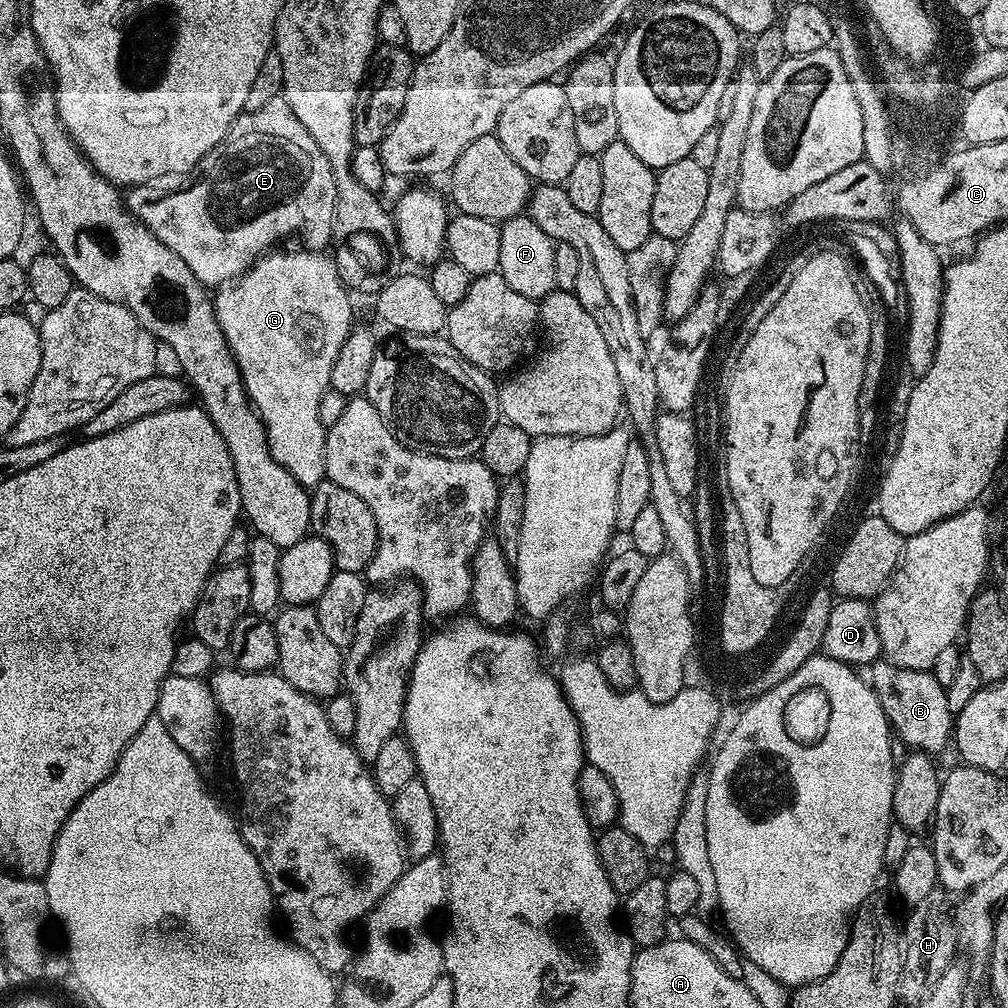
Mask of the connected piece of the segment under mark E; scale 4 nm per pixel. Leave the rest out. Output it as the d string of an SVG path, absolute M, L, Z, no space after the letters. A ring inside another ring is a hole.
M283 95L270 98L270 102L266 102L266 106L262 106L257 112L241 112L230 126L230 130L222 138L222 142L218 142L218 146L214 146L214 150L210 150L190 171L178 174L162 174L162 178L150 178L150 182L131 185L126 192L127 211L131 212L144 227L151 230L174 254L178 254L178 258L182 258L182 262L186 262L186 266L190 266L194 278L198 278L200 284L212 290L219 289L225 284L231 284L237 276L242 275L247 268L257 263L269 249L276 246L271 246L271 244L276 244L279 240L294 235L295 232L304 239L303 247L305 249L327 249L327 244L331 245L334 240L332 226L335 205L336 179L330 170L330 162L326 158L326 154L322 154L322 150L318 150L318 142L314 142L314 138L310 138L306 126L302 126L302 122L298 122L298 118L294 118L294 110L290 110Z

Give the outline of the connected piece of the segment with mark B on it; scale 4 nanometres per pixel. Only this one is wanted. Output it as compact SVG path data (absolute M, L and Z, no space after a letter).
M881 658L870 666L870 672L872 689L876 692L878 702L882 702L882 710L899 743L901 740L902 743L909 744L909 749L929 754L937 754L936 752L942 751L947 744L949 747L954 714L950 706L946 706L945 688L934 679L931 671L906 670Z

